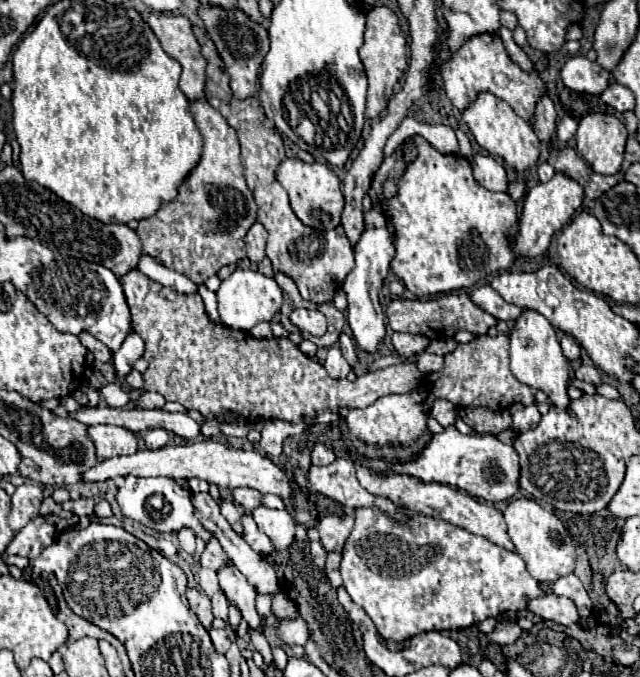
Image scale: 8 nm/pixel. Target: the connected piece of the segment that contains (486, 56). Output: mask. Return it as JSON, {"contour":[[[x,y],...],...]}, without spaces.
{"contour":[[[480,33],[478,37],[470,37],[458,51],[450,51],[444,43],[440,45],[442,53],[440,53],[440,75],[444,81],[444,89],[446,95],[450,97],[450,101],[454,103],[454,107],[458,107],[460,111],[464,111],[480,91],[490,91],[496,97],[504,99],[506,103],[510,103],[510,107],[522,117],[522,119],[530,119],[534,105],[538,101],[538,97],[544,91],[544,83],[538,77],[538,73],[526,73],[522,71],[504,51],[502,39],[498,33]]]}

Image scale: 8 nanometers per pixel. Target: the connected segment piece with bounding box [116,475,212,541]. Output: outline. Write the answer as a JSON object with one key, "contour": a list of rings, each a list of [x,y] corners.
{"contour":[[[128,475],[124,479],[124,485],[118,489],[116,501],[122,509],[122,513],[146,527],[152,527],[156,531],[178,531],[180,527],[190,527],[196,531],[198,537],[202,537],[204,541],[210,541],[212,535],[198,523],[198,519],[194,517],[194,507],[190,503],[190,495],[188,491],[184,491],[182,487],[176,485],[174,479],[166,479],[166,477],[134,477]]]}

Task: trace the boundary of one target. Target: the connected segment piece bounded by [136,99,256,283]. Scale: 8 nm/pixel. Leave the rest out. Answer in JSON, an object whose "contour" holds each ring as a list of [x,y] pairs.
{"contour":[[[196,99],[190,103],[190,111],[196,119],[196,125],[204,139],[204,149],[198,165],[188,173],[184,183],[178,189],[174,201],[162,205],[152,217],[142,219],[136,233],[142,241],[142,251],[158,259],[162,265],[186,275],[194,283],[204,283],[208,277],[216,275],[220,267],[240,261],[244,253],[244,235],[256,223],[256,203],[252,191],[246,185],[242,165],[240,165],[240,143],[236,131],[228,125],[220,111],[216,111],[206,99]]]}

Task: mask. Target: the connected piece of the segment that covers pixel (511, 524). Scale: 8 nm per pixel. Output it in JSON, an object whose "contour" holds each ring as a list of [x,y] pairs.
{"contour":[[[522,497],[508,503],[504,511],[504,519],[508,523],[508,535],[514,541],[518,555],[524,559],[526,569],[534,579],[538,579],[540,583],[556,581],[558,577],[574,571],[576,549],[574,549],[572,537],[554,513],[542,509],[536,501]]]}

